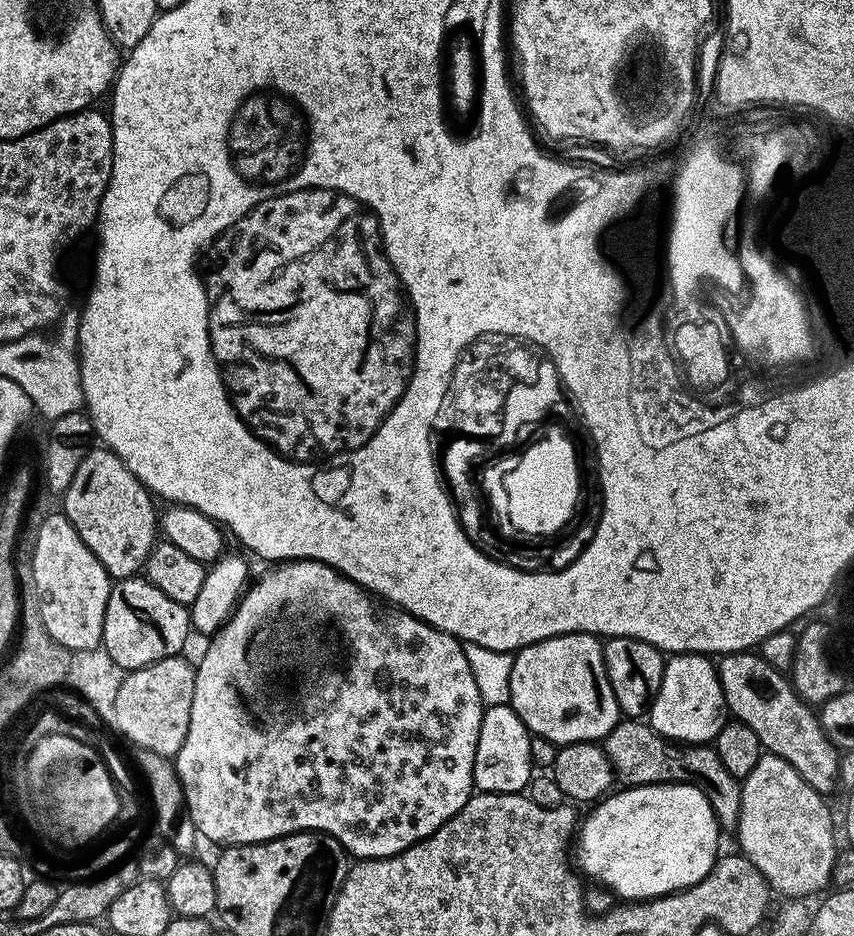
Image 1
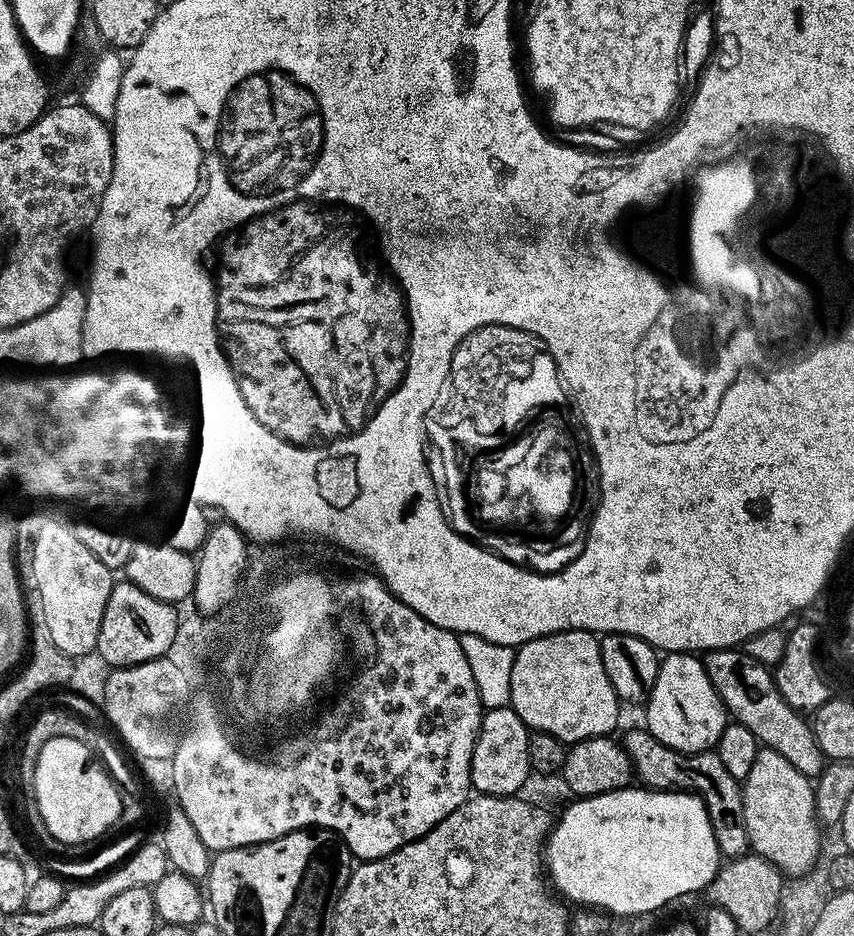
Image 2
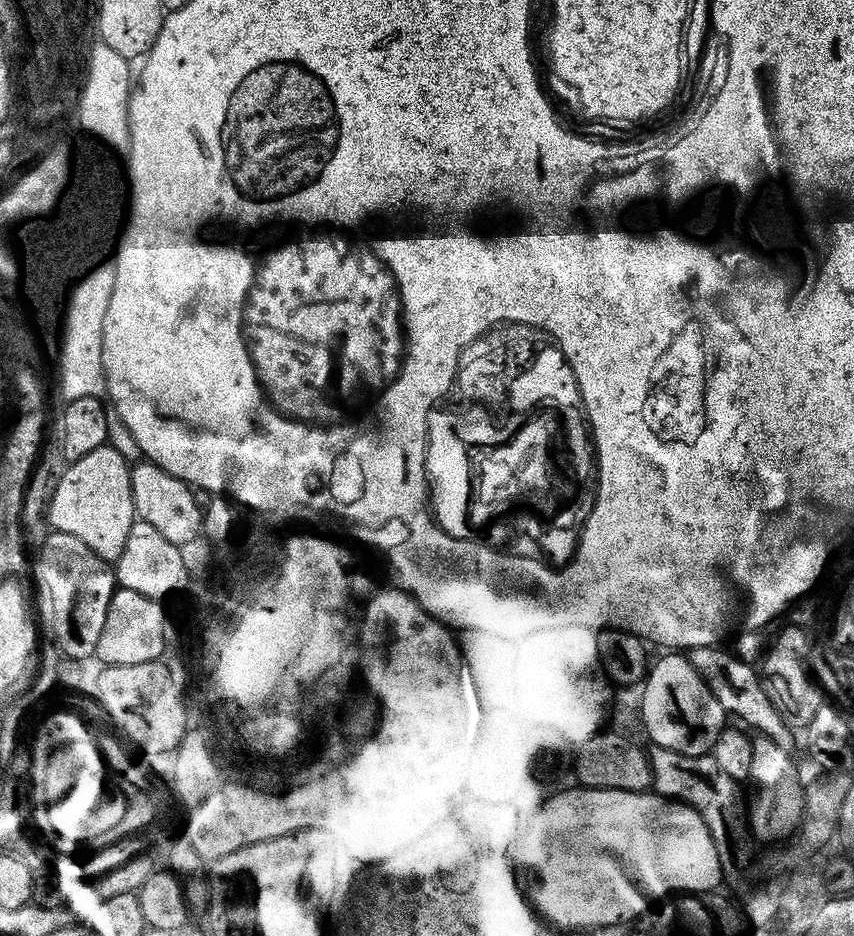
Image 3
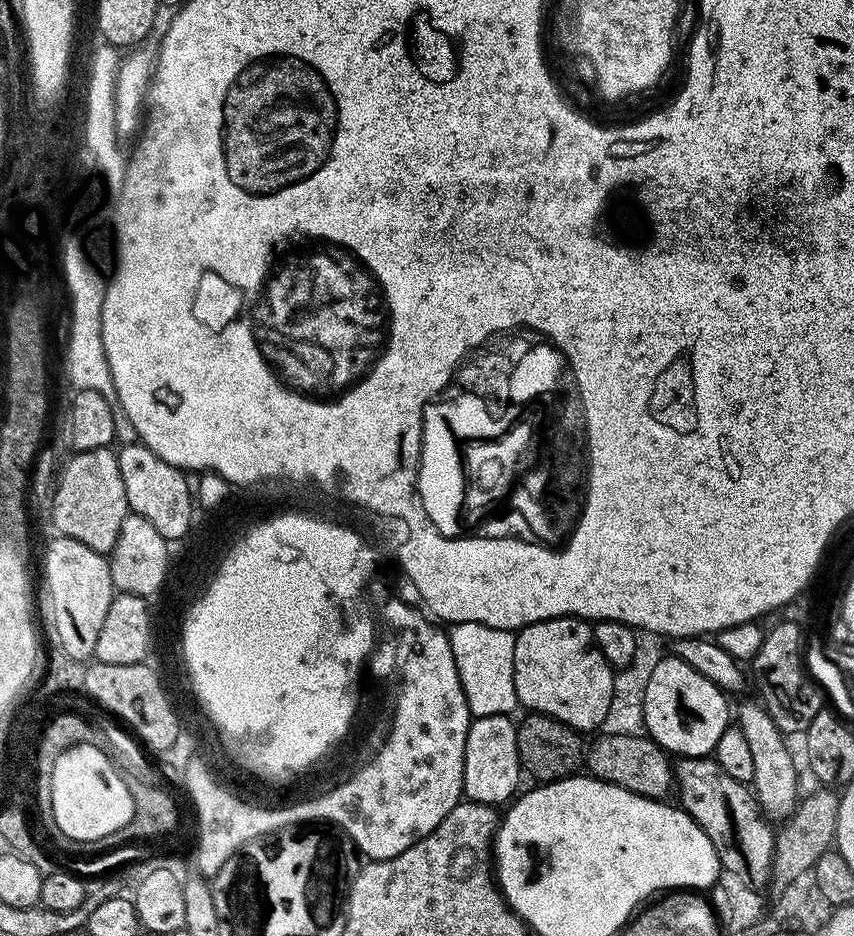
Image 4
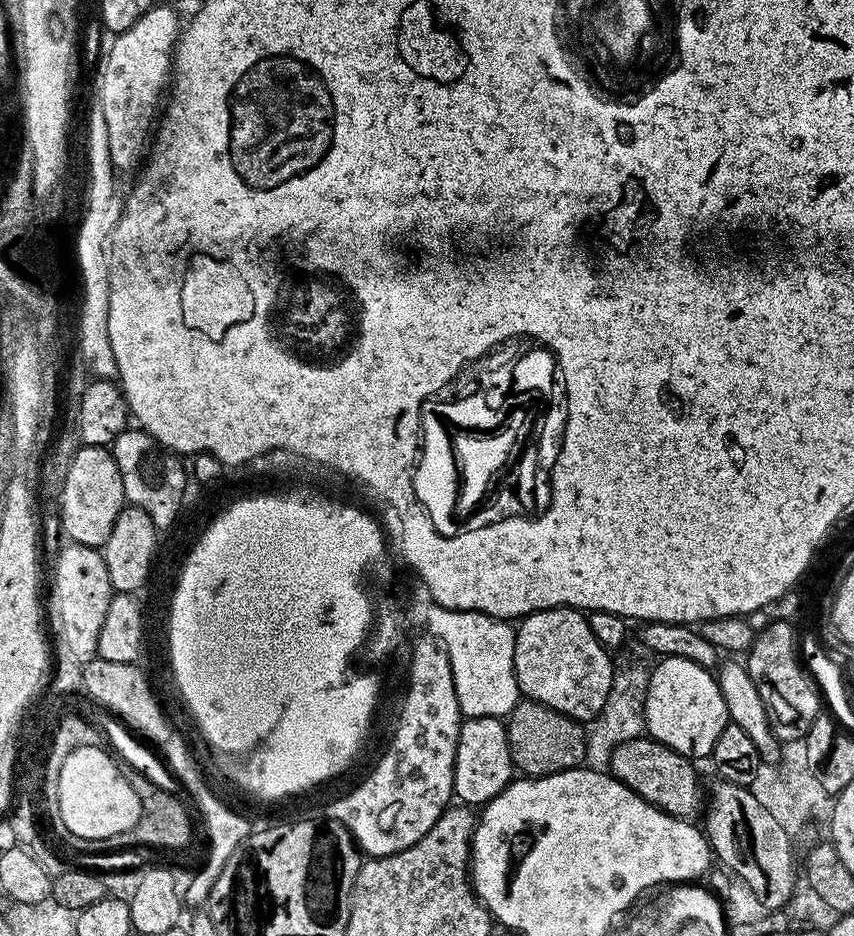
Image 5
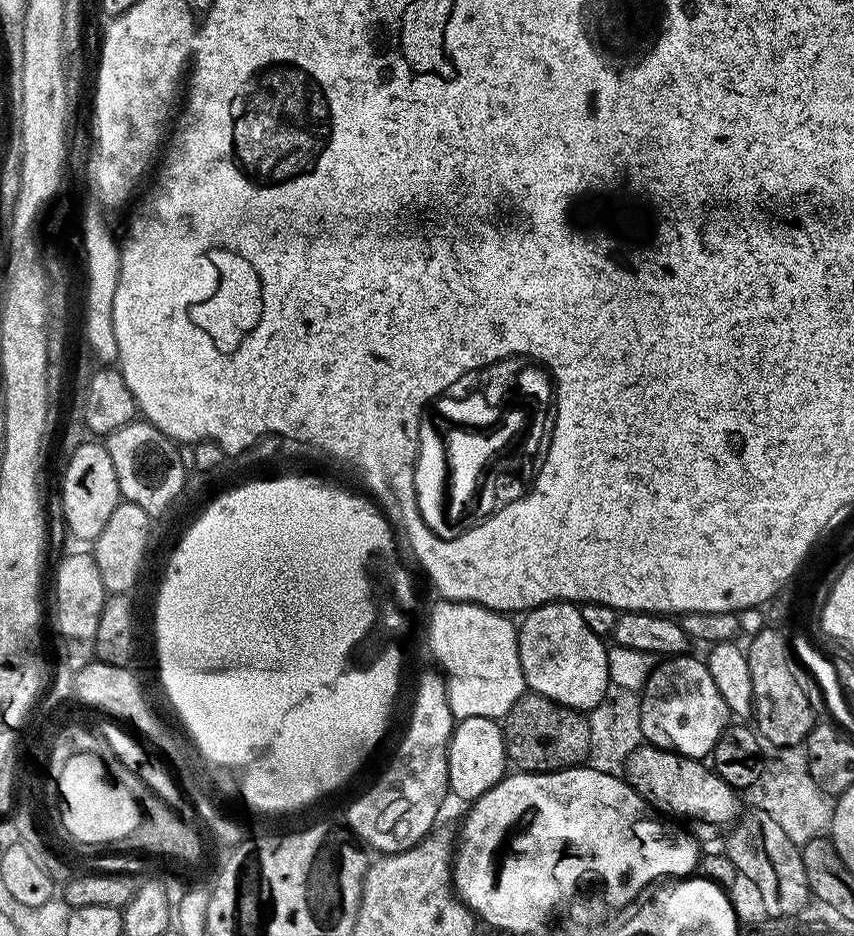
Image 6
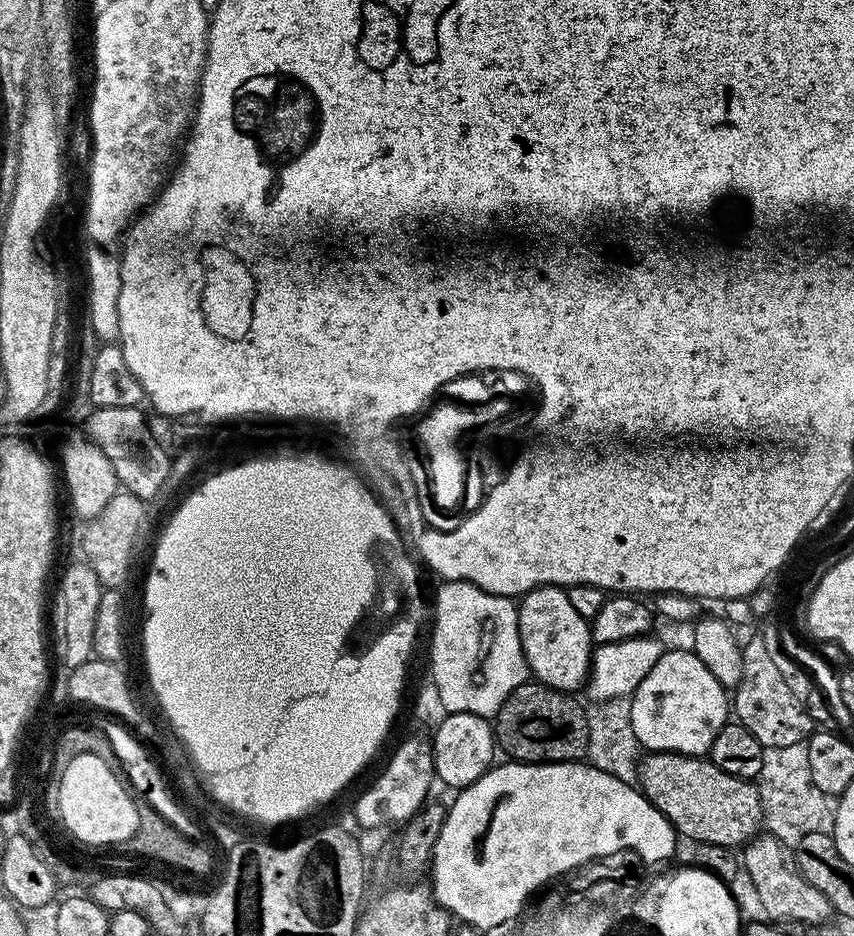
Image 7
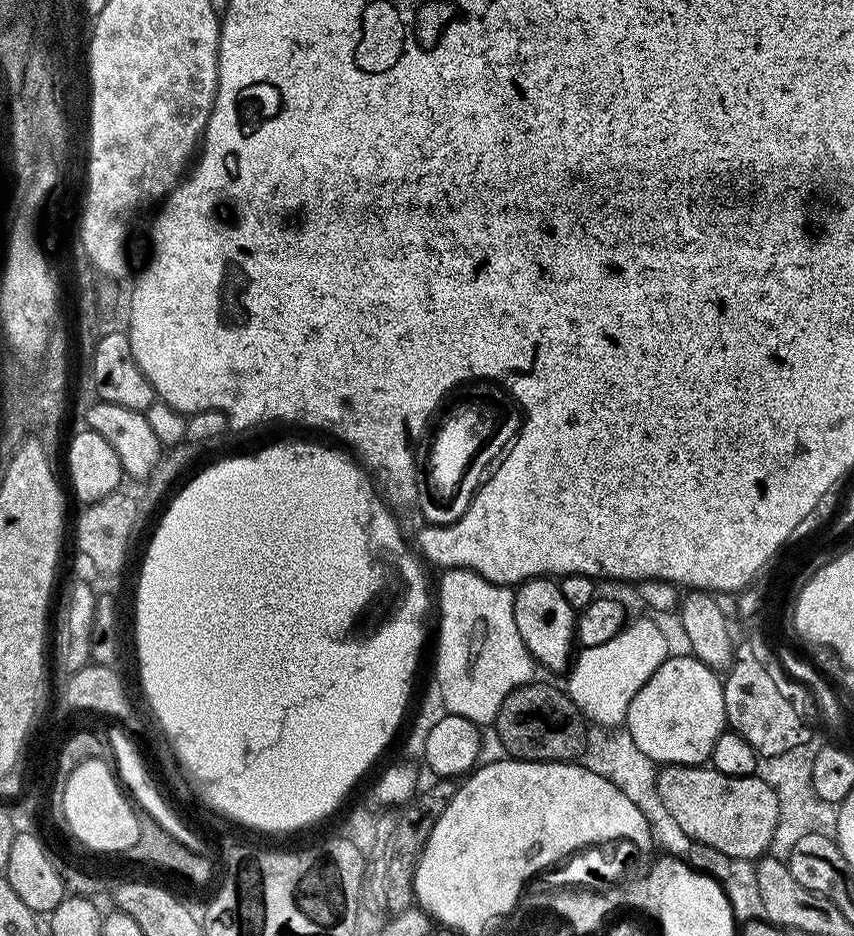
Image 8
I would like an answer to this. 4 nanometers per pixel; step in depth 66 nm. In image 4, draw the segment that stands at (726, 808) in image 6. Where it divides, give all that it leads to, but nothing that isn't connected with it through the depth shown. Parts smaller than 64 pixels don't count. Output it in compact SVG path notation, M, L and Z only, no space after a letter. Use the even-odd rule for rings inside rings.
M601 735L586 752L586 768L597 780L604 780L614 786L622 786L622 790L630 790L639 796L645 796L651 800L664 800L667 792L674 788L674 764L669 753L665 752L655 740L647 735L638 736L605 736Z

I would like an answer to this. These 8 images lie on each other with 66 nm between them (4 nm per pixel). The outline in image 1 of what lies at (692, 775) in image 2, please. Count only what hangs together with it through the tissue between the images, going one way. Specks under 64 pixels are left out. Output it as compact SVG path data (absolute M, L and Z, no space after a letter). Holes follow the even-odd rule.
M640 718L621 719L620 723L614 726L614 730L610 730L610 734L604 737L602 747L604 753L610 758L612 775L617 781L619 781L619 783L621 780L621 785L630 788L641 788L643 784L693 784L698 790L702 790L702 794L710 802L710 806L716 815L716 822L720 825L721 829L728 834L735 833L736 827L738 826L738 818L740 817L740 807L742 806L742 794L740 793L741 781L736 780L734 774L730 774L730 770L726 770L726 766L722 766L722 758L718 758L715 747L709 746L708 744L682 744L675 740L666 740L663 736L658 735L658 733L654 731L651 723L645 722Z

